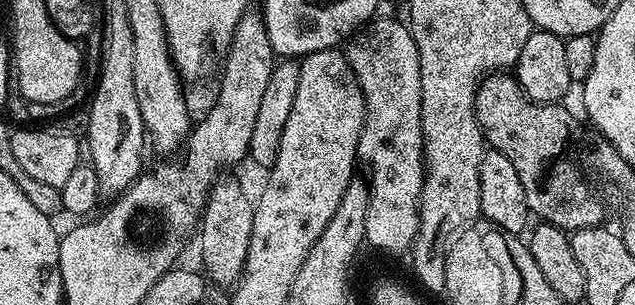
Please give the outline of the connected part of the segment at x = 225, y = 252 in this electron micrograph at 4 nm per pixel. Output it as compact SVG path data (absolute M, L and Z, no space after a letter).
M227 176L216 177L215 182L211 185L211 192L207 194L207 206L203 208L197 241L199 237L199 257L203 260L202 268L205 270L206 276L212 282L215 280L219 285L231 287L238 282L245 267L245 259L249 255L255 201L247 198L247 193L237 178Z

